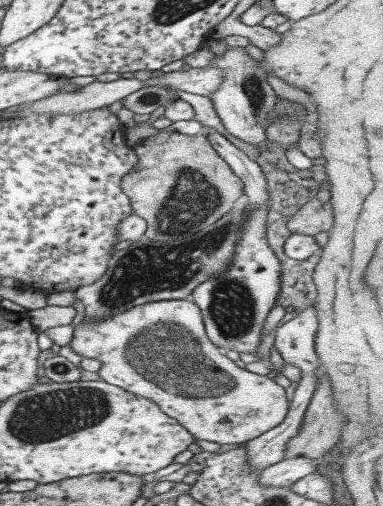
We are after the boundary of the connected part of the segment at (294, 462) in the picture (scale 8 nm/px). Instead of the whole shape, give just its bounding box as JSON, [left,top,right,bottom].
[258,457,319,486]

